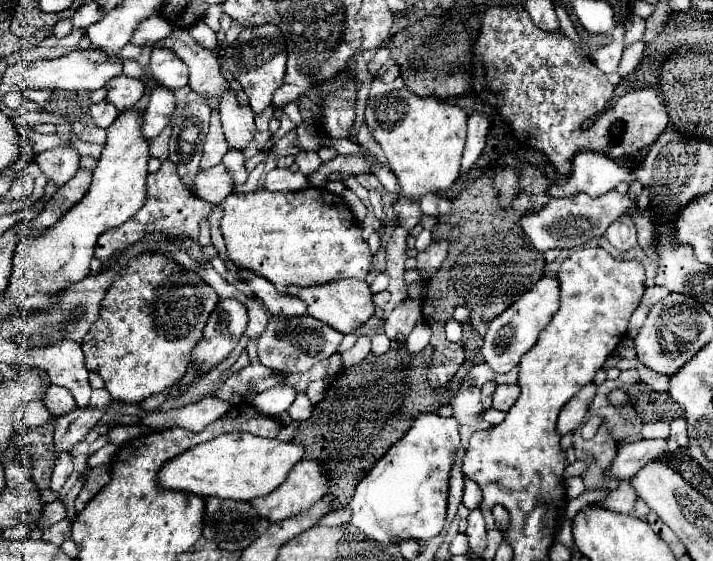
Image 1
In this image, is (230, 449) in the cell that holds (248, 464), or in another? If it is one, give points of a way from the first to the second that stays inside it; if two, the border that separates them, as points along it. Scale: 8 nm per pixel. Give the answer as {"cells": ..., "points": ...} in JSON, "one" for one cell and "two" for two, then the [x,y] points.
{"cells":"one","points":[[238,466],[228,459]]}

